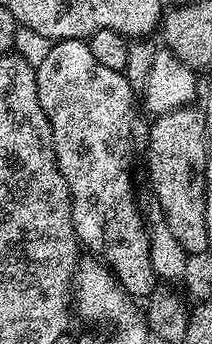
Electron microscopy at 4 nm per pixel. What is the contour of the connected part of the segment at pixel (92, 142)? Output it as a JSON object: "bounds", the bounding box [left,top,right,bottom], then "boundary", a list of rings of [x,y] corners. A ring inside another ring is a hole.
{"bounds":[36,38,160,300],"boundary":[[[81,38],[55,41],[44,64],[36,68],[36,73],[40,108],[44,108],[44,116],[48,116],[48,124],[52,128],[56,160],[68,184],[72,200],[72,224],[81,249],[91,250],[94,253],[91,255],[108,267],[131,298],[145,300],[150,297],[155,286],[159,285],[160,279],[152,268],[150,231],[144,221],[144,214],[138,211],[138,202],[134,199],[134,182],[130,179],[133,146],[138,141],[141,143],[148,134],[147,123],[142,123],[142,118],[138,115],[139,103],[134,103],[136,93],[129,86],[123,71],[104,68],[104,64],[99,64],[92,57],[89,41]]]}

